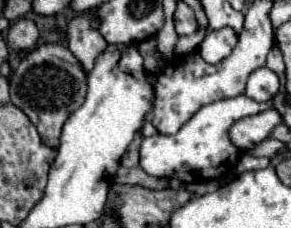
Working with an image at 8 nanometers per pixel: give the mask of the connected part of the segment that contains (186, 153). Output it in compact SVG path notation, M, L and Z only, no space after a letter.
M244 94L202 106L180 128L178 134L174 134L174 136L156 134L150 138L142 138L142 142L140 142L140 168L146 174L156 176L156 178L166 176L166 178L178 178L182 182L220 178L220 176L228 174L240 158L240 152L232 146L232 142L228 138L228 128L236 120L264 112L268 108L272 108L272 102L256 102Z

